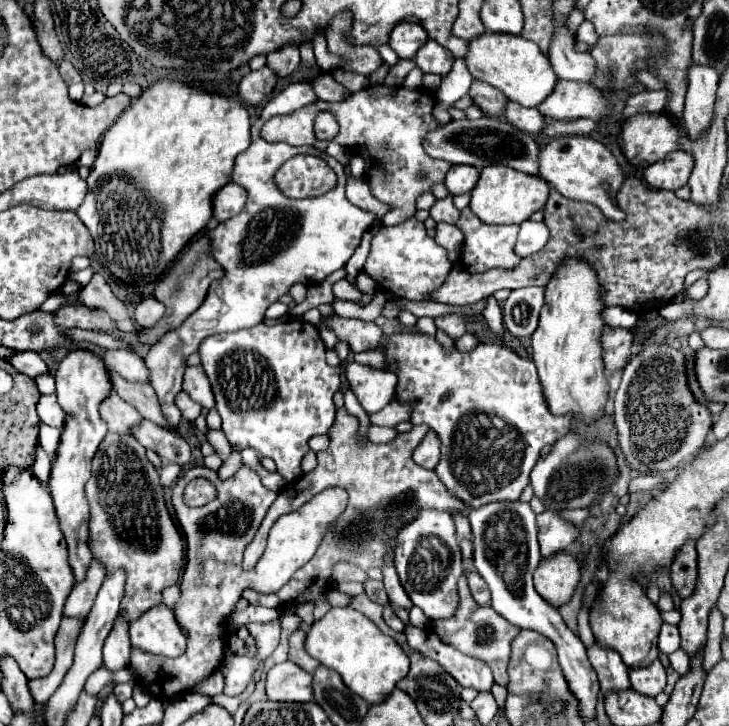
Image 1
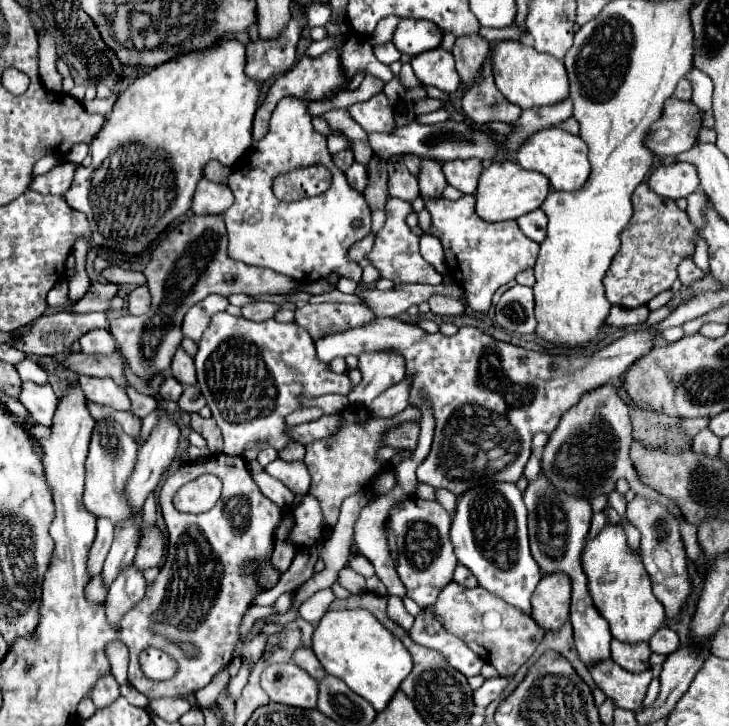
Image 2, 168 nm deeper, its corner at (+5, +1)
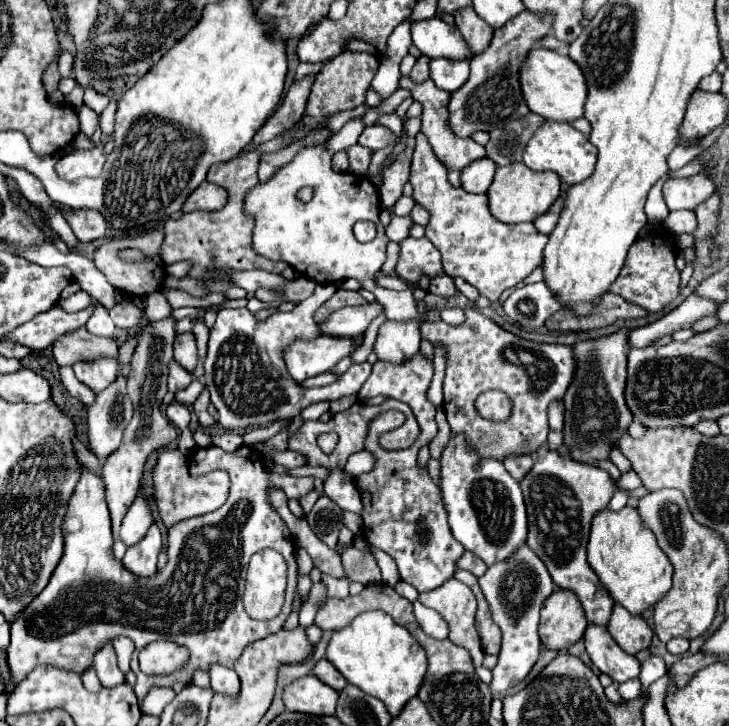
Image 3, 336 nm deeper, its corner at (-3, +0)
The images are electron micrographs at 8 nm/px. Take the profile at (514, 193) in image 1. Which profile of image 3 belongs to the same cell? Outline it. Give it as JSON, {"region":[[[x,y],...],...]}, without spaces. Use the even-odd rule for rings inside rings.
{"region":[[[508,164],[496,170],[494,182],[488,188],[490,214],[504,224],[534,222],[536,216],[544,214],[554,200],[560,196],[560,176],[556,172],[534,172],[526,164]]]}

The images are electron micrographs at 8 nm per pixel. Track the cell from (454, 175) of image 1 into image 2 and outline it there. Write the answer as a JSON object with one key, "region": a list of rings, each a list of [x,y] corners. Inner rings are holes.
{"region":[[[456,159],[452,163],[444,163],[446,181],[462,193],[476,191],[482,169],[484,169],[484,165],[480,163],[480,159],[466,159],[466,161]]]}

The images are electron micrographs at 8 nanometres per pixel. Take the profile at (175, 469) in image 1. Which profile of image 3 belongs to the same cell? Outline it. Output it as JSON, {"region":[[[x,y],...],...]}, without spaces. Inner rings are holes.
{"region":[[[152,524],[144,540],[128,548],[126,554],[122,556],[124,560],[118,561],[122,561],[124,568],[132,572],[136,578],[150,578],[156,574],[156,558],[160,550],[162,550],[162,534],[158,524]]]}

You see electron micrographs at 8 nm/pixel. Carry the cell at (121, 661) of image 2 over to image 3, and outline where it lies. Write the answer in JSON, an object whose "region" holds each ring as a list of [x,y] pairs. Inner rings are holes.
{"region":[[[118,636],[116,640],[112,640],[112,646],[114,646],[114,652],[118,656],[118,668],[128,674],[130,672],[130,656],[134,652],[134,644],[132,640],[124,638],[124,636]]]}

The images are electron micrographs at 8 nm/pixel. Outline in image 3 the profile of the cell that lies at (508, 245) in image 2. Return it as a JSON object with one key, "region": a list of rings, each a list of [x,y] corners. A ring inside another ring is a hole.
{"region":[[[422,134],[416,136],[410,184],[414,186],[414,200],[430,212],[426,238],[440,250],[442,266],[448,276],[464,278],[490,302],[498,302],[506,288],[516,286],[540,266],[548,238],[536,232],[534,224],[504,224],[496,220],[488,212],[486,194],[470,194],[462,188],[452,188],[446,170],[436,160]]]}

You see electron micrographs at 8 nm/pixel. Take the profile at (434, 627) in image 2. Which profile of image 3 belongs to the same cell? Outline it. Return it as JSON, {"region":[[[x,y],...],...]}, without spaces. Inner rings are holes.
{"region":[[[452,578],[432,592],[422,592],[418,596],[418,600],[422,604],[426,604],[428,608],[436,610],[448,622],[448,628],[450,628],[448,640],[466,648],[470,652],[472,664],[476,668],[482,666],[484,652],[482,652],[478,634],[474,628],[476,598],[474,598],[472,590],[466,584]]]}

